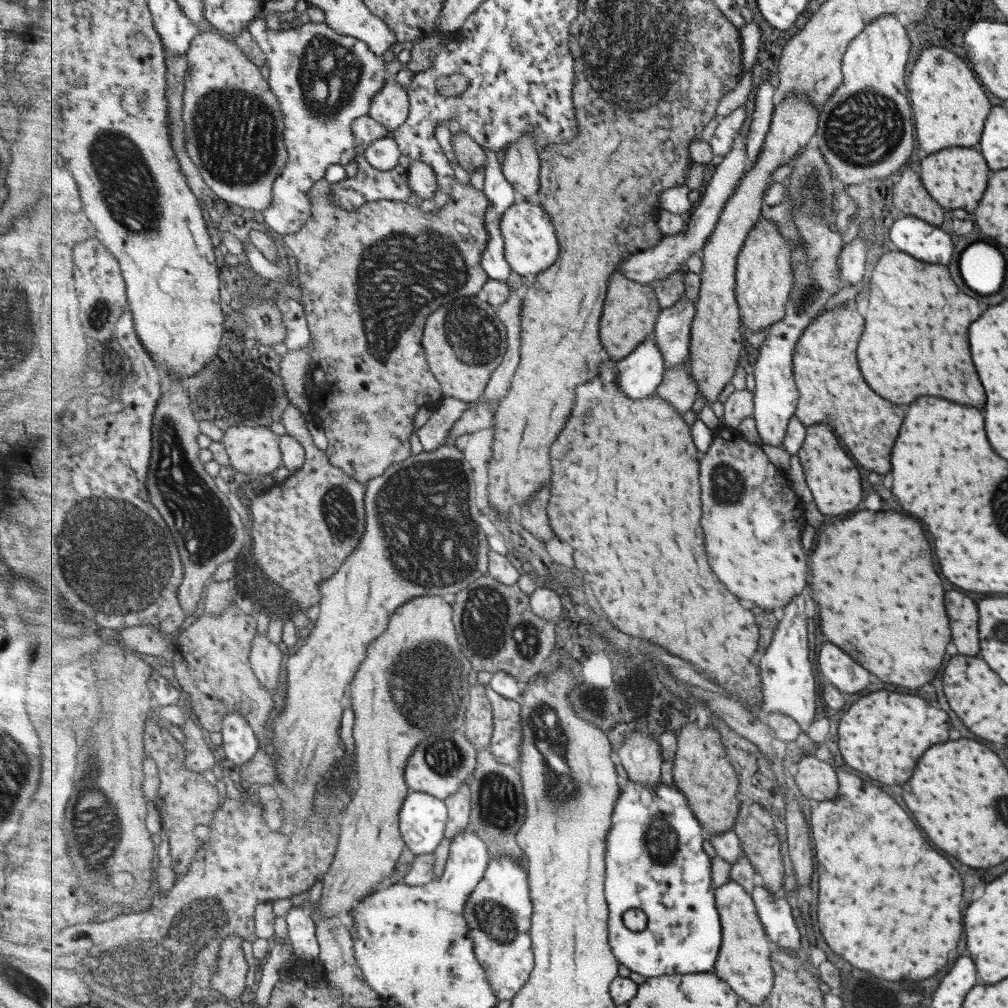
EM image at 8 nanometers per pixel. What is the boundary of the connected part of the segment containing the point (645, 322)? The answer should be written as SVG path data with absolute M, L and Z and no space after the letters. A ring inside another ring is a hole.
M623 271L613 273L609 283L609 297L605 301L605 314L600 322L600 337L607 350L606 357L614 361L628 357L643 341L655 334L661 313L659 298L649 283L635 282L627 278Z

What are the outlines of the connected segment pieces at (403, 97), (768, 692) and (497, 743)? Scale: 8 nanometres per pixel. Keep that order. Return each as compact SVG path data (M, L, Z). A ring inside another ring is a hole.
M394 80L383 85L371 103L371 116L392 131L405 124L410 115L407 90Z
M797 596L783 608L784 617L776 625L769 645L769 652L763 654L761 662L761 679L764 680L763 709L764 715L771 713L788 714L800 724L802 732L809 732L809 724L815 716L815 682L809 664L809 630L805 616L805 598Z
M486 685L486 693L494 709L494 735L489 747L500 763L514 766L519 770L521 743L524 728L522 720L522 704L504 697Z

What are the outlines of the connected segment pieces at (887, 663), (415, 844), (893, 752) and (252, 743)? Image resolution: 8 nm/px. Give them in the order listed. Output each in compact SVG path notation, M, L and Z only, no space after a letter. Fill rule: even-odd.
M855 512L821 530L809 562L813 562L811 598L819 610L819 630L829 642L849 650L881 682L919 688L933 678L941 668L945 646L951 638L941 578L933 570L931 548L917 522L895 512Z
M411 791L400 812L400 831L407 848L416 855L432 853L446 837L448 805L444 800L425 792Z
M879 690L845 710L837 728L837 746L847 766L883 784L903 784L911 776L917 758L931 744L947 740L949 728L947 714L929 706L923 698Z
M233 712L223 721L222 757L230 765L246 765L261 749L254 728L243 714Z

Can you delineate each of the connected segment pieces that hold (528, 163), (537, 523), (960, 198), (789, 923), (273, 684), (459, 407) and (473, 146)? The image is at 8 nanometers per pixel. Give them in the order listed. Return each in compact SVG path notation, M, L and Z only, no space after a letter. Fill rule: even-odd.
M525 132L524 135L504 153L502 170L507 181L515 188L521 201L537 199L540 188L541 161L540 149L532 136L533 132Z
M550 485L543 486L543 489L536 494L532 501L527 501L520 510L521 524L541 540L549 540L554 534L548 508L552 489Z
M947 148L939 150L935 154L925 156L921 162L921 184L925 186L927 194L943 208L963 208L963 210L973 210L985 190L987 182L987 166L985 160L981 158L979 152L971 148Z
M758 882L752 897L756 901L757 910L765 931L771 938L771 943L794 953L795 950L799 950L801 932L793 918L793 908L787 902L783 892L772 893L765 885Z
M257 633L253 641L253 650L250 659L252 668L259 682L271 692L279 686L281 680L281 668L286 656L281 652L277 644L269 640L267 633Z
M457 398L441 402L427 422L416 430L423 450L431 452L445 445L455 423L469 407L470 403Z
M461 131L457 135L451 135L451 142L456 160L468 174L485 170L488 154L469 133Z

